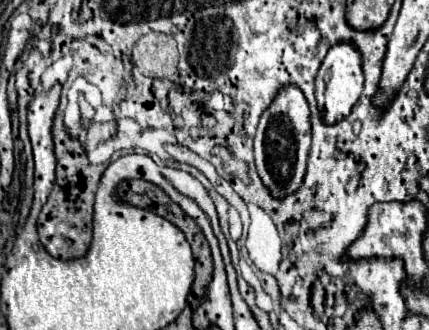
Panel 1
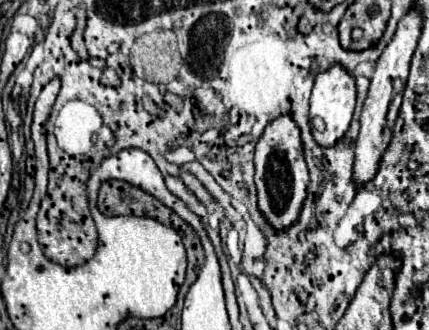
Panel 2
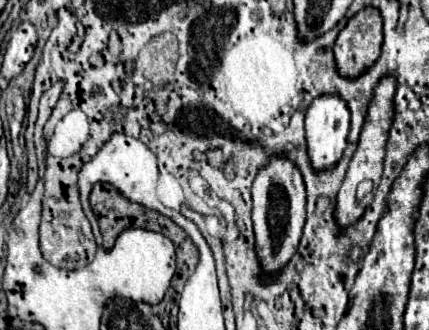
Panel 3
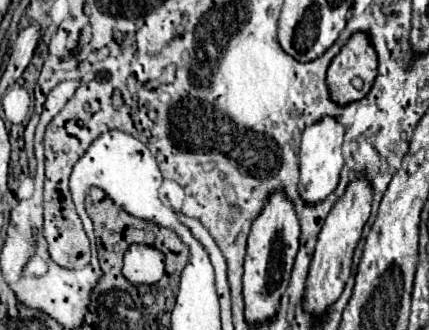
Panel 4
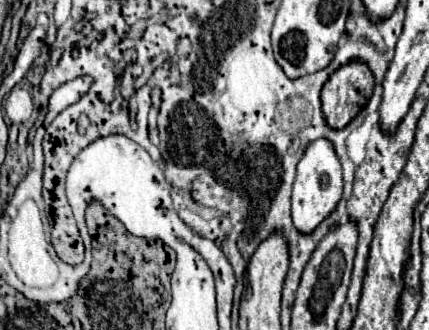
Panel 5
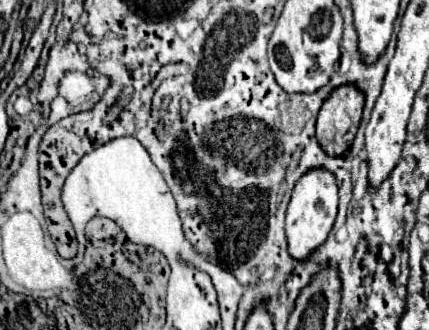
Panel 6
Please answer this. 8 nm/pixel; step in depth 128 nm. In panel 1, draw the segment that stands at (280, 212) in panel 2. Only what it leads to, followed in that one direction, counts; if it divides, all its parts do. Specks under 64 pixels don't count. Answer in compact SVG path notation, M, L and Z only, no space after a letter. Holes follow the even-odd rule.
M294 84L278 90L272 104L262 112L258 132L254 136L254 158L262 182L270 188L272 196L284 198L294 192L306 172L306 158L310 150L310 108L304 92Z

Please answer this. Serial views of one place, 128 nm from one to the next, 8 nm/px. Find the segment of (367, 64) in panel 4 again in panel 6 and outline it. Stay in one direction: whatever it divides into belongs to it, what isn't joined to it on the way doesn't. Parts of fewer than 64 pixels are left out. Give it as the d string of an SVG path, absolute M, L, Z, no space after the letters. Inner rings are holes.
M342 84L334 88L324 100L318 122L316 136L328 154L344 154L356 136L356 128L362 118L364 92L354 84Z

